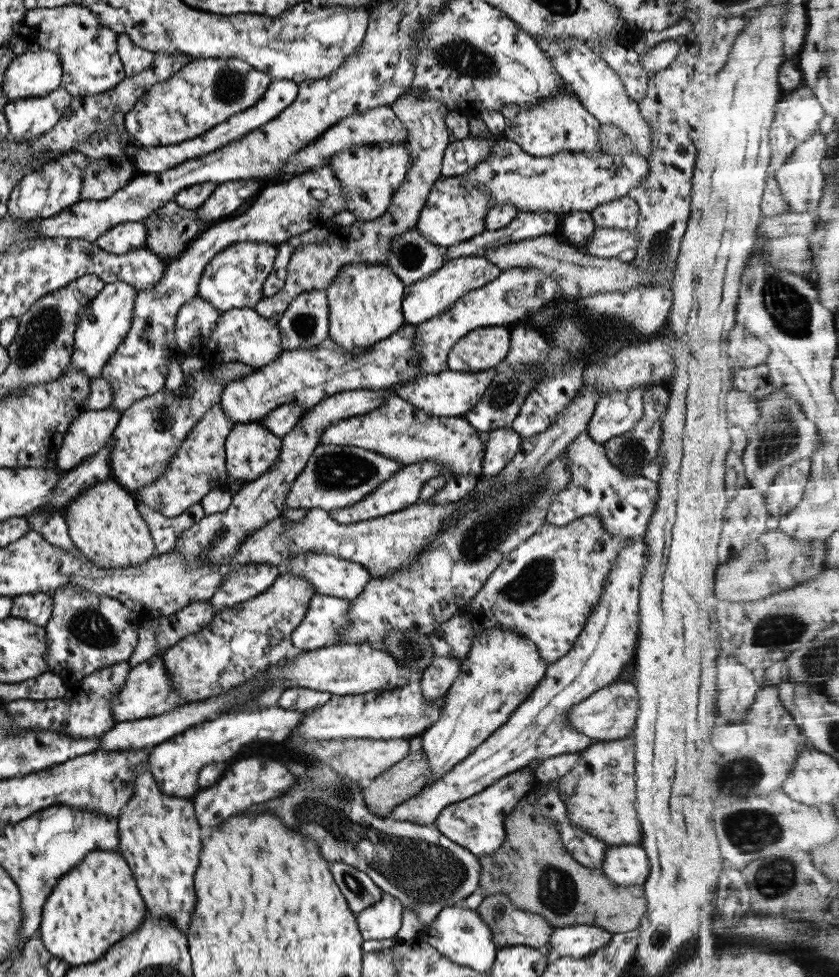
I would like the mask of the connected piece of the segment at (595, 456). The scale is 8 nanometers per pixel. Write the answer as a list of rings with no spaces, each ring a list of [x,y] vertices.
[[[586,431],[579,432],[562,450],[566,454],[569,484],[552,496],[545,511],[545,523],[563,526],[587,515],[597,516],[613,536],[641,538],[655,506],[659,485],[643,476],[623,474],[606,460],[602,443],[592,442]]]

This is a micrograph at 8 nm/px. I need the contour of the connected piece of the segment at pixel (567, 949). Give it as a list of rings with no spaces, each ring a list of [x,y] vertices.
[[[578,924],[563,928],[553,928],[548,938],[548,945],[553,958],[588,956],[596,948],[602,947],[611,933],[597,928]]]

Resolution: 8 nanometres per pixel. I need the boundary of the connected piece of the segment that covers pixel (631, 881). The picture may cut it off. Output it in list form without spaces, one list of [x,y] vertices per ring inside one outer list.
[[[614,845],[605,852],[600,871],[617,886],[641,886],[649,874],[649,860],[637,845]]]

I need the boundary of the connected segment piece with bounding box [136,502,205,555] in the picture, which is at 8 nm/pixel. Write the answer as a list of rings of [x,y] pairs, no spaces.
[[[136,503],[139,516],[147,525],[149,536],[153,541],[154,554],[166,554],[170,548],[173,548],[173,543],[177,535],[198,520],[203,518],[204,512],[199,503],[189,506],[180,515],[173,518],[165,518],[158,512],[145,506],[143,503]]]

